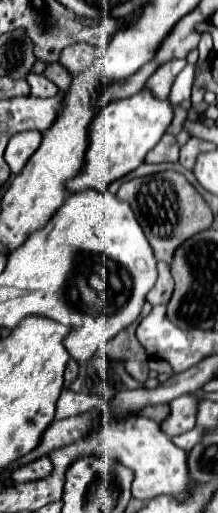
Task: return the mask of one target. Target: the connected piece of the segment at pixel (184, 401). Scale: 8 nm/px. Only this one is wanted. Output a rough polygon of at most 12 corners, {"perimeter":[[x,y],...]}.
{"perimeter":[[196,394],[170,402],[170,416],[160,428],[168,436],[184,434],[196,424]]}

